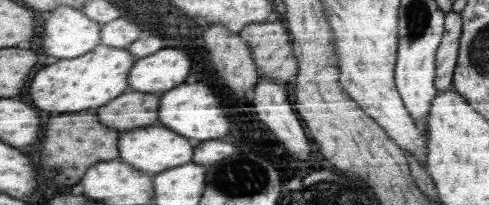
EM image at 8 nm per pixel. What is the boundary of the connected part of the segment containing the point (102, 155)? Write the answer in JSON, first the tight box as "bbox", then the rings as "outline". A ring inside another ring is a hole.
{"bbox":[41,112,119,186],"outline":[[[79,112],[79,114],[59,114],[47,120],[49,126],[45,126],[45,138],[41,142],[41,176],[47,180],[53,180],[57,184],[73,186],[77,184],[85,170],[93,166],[95,162],[109,162],[119,158],[117,150],[117,138],[119,132],[113,128],[103,126],[97,122],[95,114]],[[99,156],[99,160],[97,160]]]}

